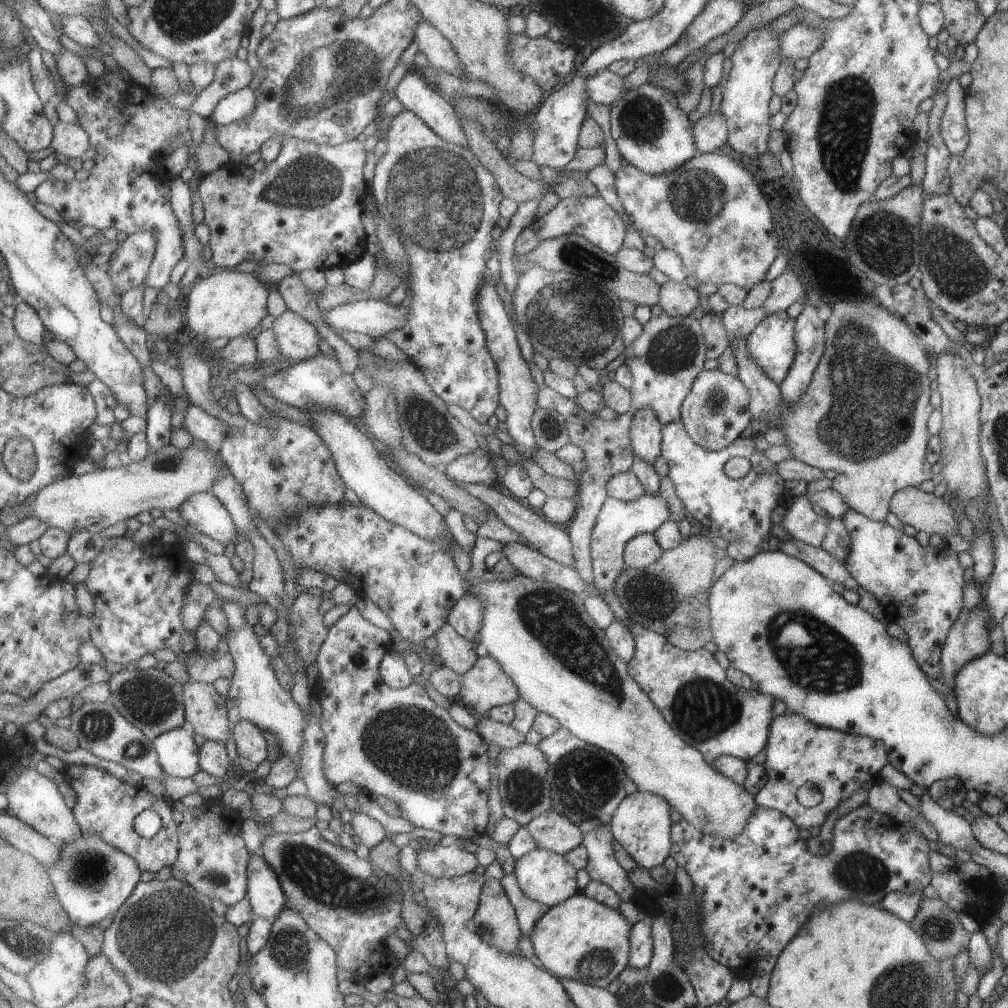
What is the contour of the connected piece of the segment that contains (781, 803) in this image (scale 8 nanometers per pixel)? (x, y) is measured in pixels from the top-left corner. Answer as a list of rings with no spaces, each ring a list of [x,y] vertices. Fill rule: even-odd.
[[[789,712],[771,718],[764,751],[767,783],[754,795],[756,806],[775,810],[787,816],[797,828],[807,830],[820,827],[827,820],[827,814],[855,790],[869,790],[870,786],[878,784],[882,780],[880,770],[888,764],[883,742],[817,726]],[[805,782],[814,784],[821,793],[821,802],[813,808],[804,808],[795,797],[797,789]]]

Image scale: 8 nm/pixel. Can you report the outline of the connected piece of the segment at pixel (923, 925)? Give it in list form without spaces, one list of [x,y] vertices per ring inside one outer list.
[[[922,899],[916,912],[909,926],[923,940],[929,956],[941,960],[968,951],[969,934],[963,930],[957,914],[940,899]]]

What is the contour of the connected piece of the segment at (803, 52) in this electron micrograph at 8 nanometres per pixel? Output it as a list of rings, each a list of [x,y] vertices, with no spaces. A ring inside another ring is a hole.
[[[795,24],[779,35],[779,52],[781,58],[789,58],[793,62],[808,58],[821,46],[823,34],[819,30],[809,28],[807,24]]]

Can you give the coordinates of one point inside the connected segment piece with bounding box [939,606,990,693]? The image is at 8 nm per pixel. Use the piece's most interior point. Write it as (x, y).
(968, 638)

